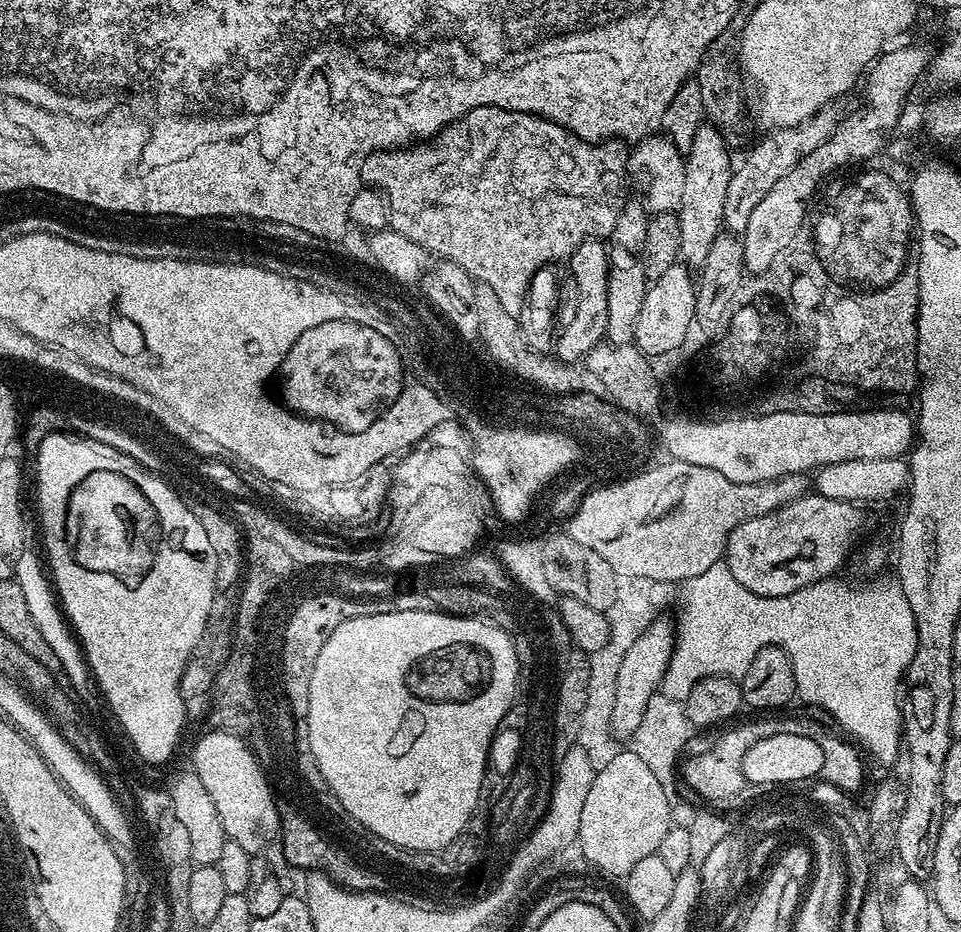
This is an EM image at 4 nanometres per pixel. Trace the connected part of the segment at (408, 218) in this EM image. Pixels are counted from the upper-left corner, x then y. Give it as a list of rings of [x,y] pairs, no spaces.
[[[478,106],[454,123],[449,124],[440,133],[438,143],[440,143],[440,149],[436,152],[436,161],[433,162],[432,168],[424,168],[421,172],[412,168],[408,172],[409,178],[417,180],[420,184],[392,184],[389,186],[388,192],[386,191],[388,224],[393,231],[420,244],[429,253],[436,256],[438,254],[437,257],[443,258],[445,261],[456,263],[462,270],[468,272],[474,281],[490,286],[490,290],[494,290],[494,294],[498,294],[498,302],[502,302],[502,307],[511,316],[519,317],[524,308],[524,296],[528,293],[528,283],[534,278],[534,274],[539,268],[555,265],[555,260],[567,261],[583,240],[611,237],[614,226],[620,217],[622,207],[620,191],[624,188],[624,170],[626,171],[629,158],[629,153],[624,152],[625,145],[619,139],[613,138],[603,142],[579,140],[561,124],[547,120],[545,116],[533,116],[531,112],[511,112],[505,108]]]

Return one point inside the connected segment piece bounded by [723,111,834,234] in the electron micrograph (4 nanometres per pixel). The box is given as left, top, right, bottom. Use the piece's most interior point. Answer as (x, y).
(778, 154)

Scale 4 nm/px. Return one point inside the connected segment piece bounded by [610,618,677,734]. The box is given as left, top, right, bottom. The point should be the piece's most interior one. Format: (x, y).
(642, 669)

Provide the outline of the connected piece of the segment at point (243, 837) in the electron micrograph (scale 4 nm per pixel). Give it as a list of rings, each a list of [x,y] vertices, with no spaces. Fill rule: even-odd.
[[[208,730],[192,752],[191,771],[202,778],[206,794],[214,801],[214,810],[222,818],[224,835],[238,842],[249,854],[258,853],[273,844],[280,834],[281,812],[276,808],[274,788],[260,780],[256,764],[252,764],[255,753],[233,733]]]

